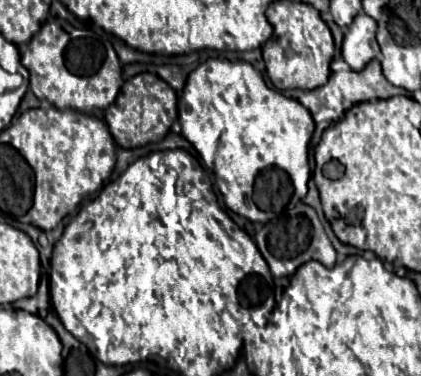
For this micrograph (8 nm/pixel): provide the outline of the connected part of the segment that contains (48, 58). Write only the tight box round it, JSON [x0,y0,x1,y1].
[21,23,123,113]

